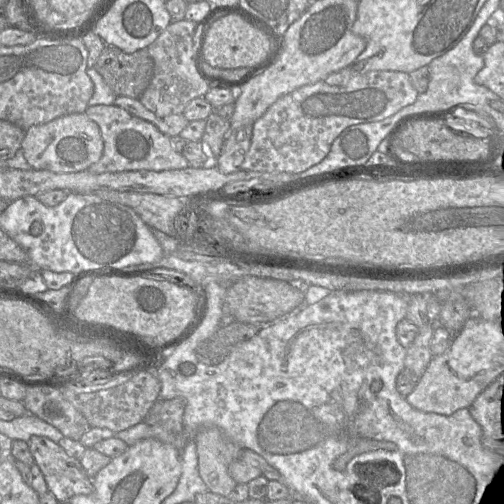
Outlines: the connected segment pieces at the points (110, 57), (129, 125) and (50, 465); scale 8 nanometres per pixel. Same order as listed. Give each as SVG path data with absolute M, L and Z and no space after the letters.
M105 45L95 69L116 96L139 99L153 75L153 60L147 48L125 53Z
M116 105L88 106L85 114L100 129L103 153L99 161L87 170L94 173L132 170L176 170L189 166L182 153L173 149L170 137L160 132L152 123L138 118Z
M33 435L28 446L34 462L43 473L48 490L59 503L93 492L93 479L88 476L81 462L69 456L58 443L45 436Z

